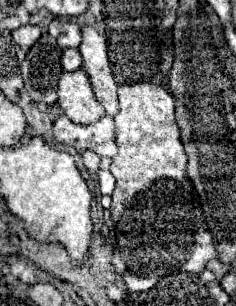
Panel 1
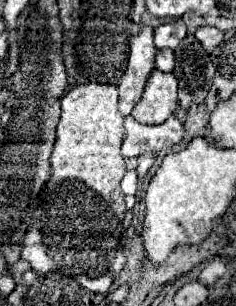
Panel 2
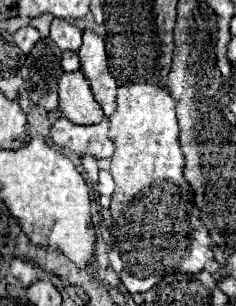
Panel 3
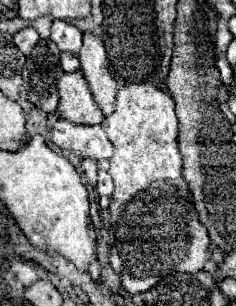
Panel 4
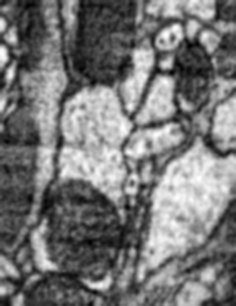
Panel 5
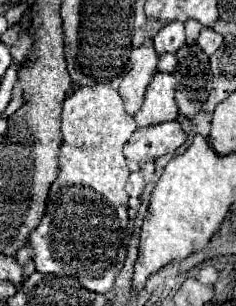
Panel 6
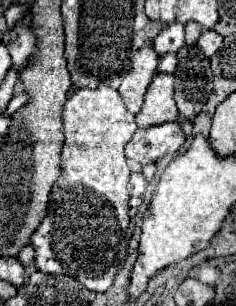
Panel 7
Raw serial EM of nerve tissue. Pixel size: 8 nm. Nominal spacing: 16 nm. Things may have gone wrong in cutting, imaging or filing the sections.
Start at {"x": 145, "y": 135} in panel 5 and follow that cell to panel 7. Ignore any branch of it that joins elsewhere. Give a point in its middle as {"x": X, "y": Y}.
{"x": 149, "y": 146}

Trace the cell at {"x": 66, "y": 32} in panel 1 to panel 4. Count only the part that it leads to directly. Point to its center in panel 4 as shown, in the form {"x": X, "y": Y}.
{"x": 67, "y": 39}

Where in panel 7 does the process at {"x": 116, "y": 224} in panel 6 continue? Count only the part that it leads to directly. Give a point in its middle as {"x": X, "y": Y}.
{"x": 84, "y": 236}

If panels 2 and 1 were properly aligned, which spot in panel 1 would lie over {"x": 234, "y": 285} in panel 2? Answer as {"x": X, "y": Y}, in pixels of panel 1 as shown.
{"x": 1, "y": 285}

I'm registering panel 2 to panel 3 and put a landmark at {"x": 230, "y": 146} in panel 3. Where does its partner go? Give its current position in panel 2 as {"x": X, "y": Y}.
{"x": 5, "y": 146}

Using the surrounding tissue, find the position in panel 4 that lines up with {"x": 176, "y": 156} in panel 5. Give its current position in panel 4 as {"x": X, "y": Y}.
{"x": 59, "y": 156}

